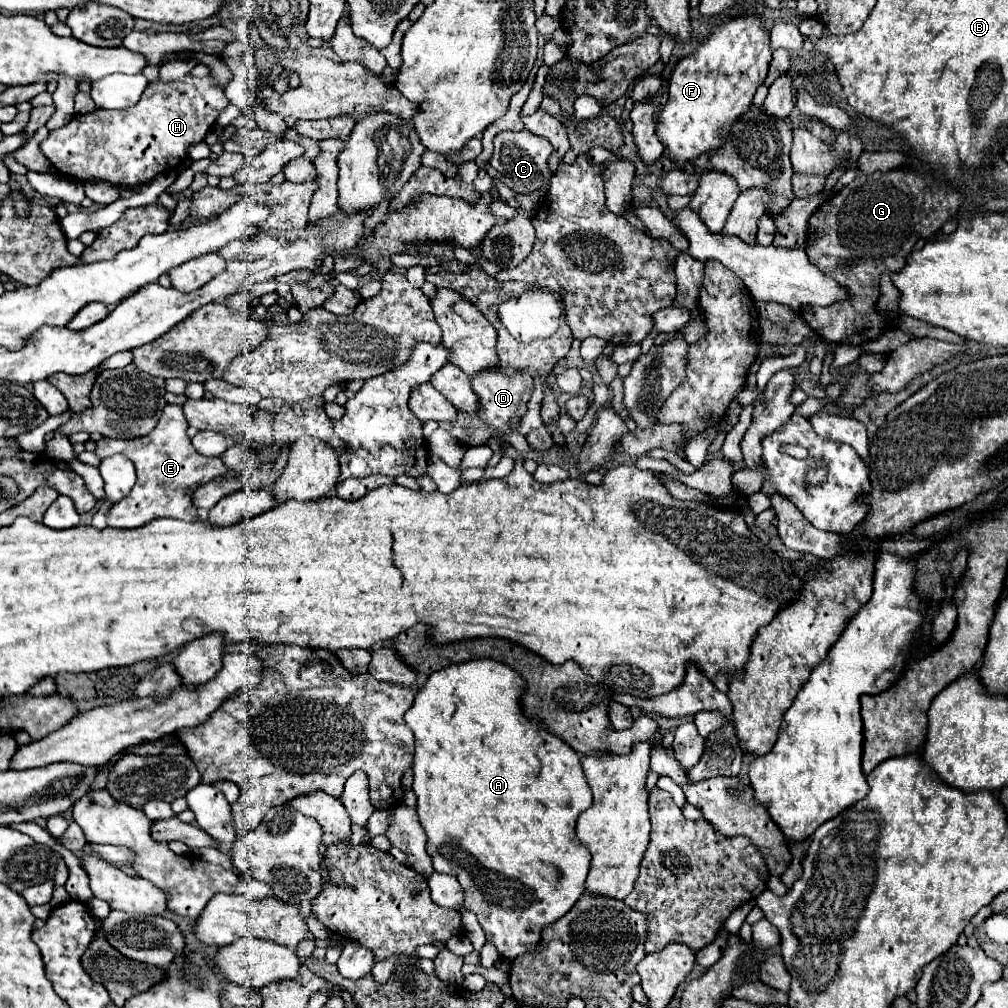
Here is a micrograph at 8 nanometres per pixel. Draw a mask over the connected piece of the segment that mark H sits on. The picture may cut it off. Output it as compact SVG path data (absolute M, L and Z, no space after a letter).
M192 74L174 82L152 82L136 106L124 110L104 110L96 108L90 114L76 114L66 126L52 130L42 142L40 152L50 160L50 164L62 174L74 180L106 180L120 188L128 184L148 184L154 176L170 172L188 158L188 148L206 140L208 132L216 124L220 112L230 106L230 100L224 94L224 86L216 84L216 76L208 74L206 78L194 78Z

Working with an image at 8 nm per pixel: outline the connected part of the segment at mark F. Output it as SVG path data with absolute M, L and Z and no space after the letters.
M754 10L716 26L690 56L678 60L668 86L668 102L656 126L660 142L678 166L724 142L732 122L750 108L756 88L766 80L770 60L770 32Z

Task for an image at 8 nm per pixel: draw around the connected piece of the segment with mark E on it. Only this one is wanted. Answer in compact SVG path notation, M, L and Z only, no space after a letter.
M166 404L158 426L148 436L132 440L102 438L96 442L94 454L98 458L124 454L136 466L138 480L134 488L126 498L108 510L108 526L112 528L138 528L158 516L194 522L198 518L198 510L192 506L192 492L196 486L202 486L204 482L228 472L218 456L202 456L196 452L188 436L188 422L182 414L182 408L174 404Z

